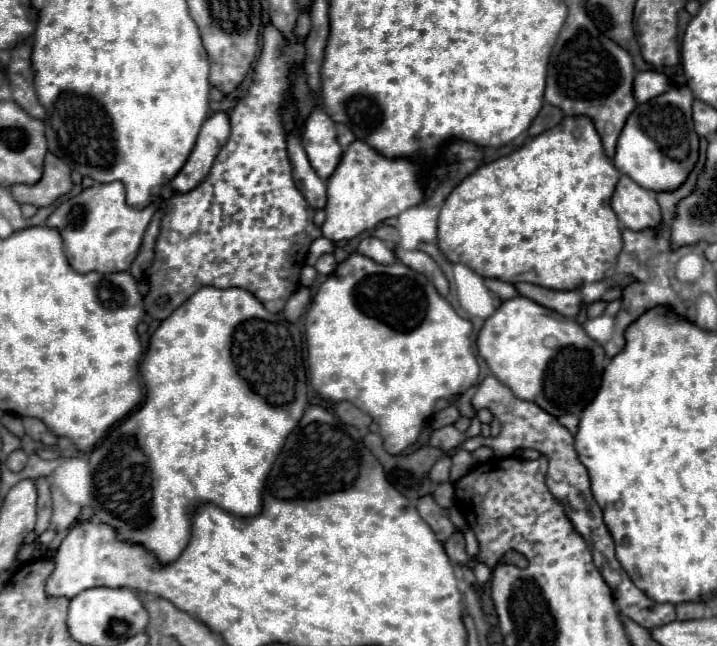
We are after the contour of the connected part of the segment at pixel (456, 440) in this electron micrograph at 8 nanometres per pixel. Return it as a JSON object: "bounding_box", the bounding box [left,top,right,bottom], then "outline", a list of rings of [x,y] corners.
{"bounding_box":[430,425,466,451],"outline":[[[446,425],[446,427],[436,429],[436,431],[430,435],[430,445],[432,445],[432,447],[440,447],[442,451],[448,451],[448,449],[452,449],[452,447],[458,447],[464,439],[466,439],[466,437],[464,437],[460,431],[456,431],[456,427]]]}

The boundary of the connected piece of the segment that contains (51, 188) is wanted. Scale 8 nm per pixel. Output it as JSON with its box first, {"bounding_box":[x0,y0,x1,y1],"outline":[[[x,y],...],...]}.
{"bounding_box":[10,153,72,207],"outline":[[[46,153],[44,173],[34,185],[12,185],[10,193],[18,203],[32,203],[36,207],[46,207],[56,201],[56,197],[68,193],[72,187],[70,169],[56,155]]]}

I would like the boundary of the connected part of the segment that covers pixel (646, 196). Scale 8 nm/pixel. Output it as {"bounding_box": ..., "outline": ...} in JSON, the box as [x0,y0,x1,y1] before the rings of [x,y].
{"bounding_box":[610,175,662,231],"outline":[[[628,175],[620,177],[610,203],[620,223],[632,231],[654,227],[662,219],[654,191],[650,193],[648,189],[640,187]]]}

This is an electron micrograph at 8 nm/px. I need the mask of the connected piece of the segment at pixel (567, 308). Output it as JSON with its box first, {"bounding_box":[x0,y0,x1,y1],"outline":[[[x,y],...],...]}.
{"bounding_box":[514,283,580,317],"outline":[[[516,283],[514,287],[518,289],[520,295],[524,295],[560,315],[576,317],[578,309],[580,309],[580,297],[574,291],[554,291],[554,289],[546,289],[546,287],[532,285],[532,283]]]}

